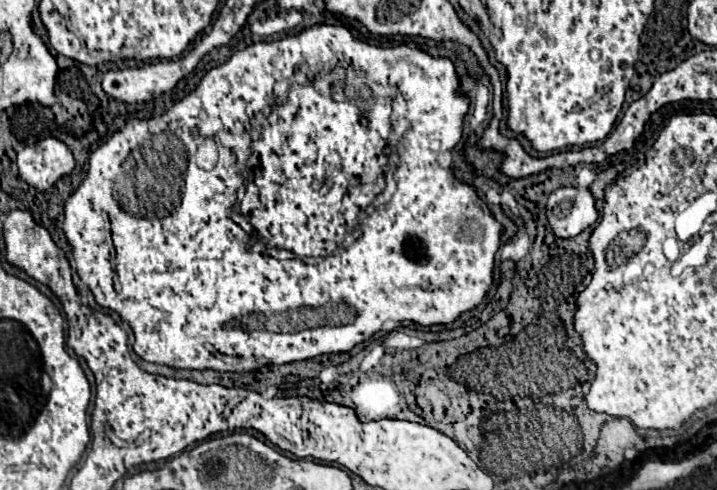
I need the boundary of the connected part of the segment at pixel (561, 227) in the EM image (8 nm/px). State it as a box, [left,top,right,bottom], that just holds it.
[547,187,597,239]

